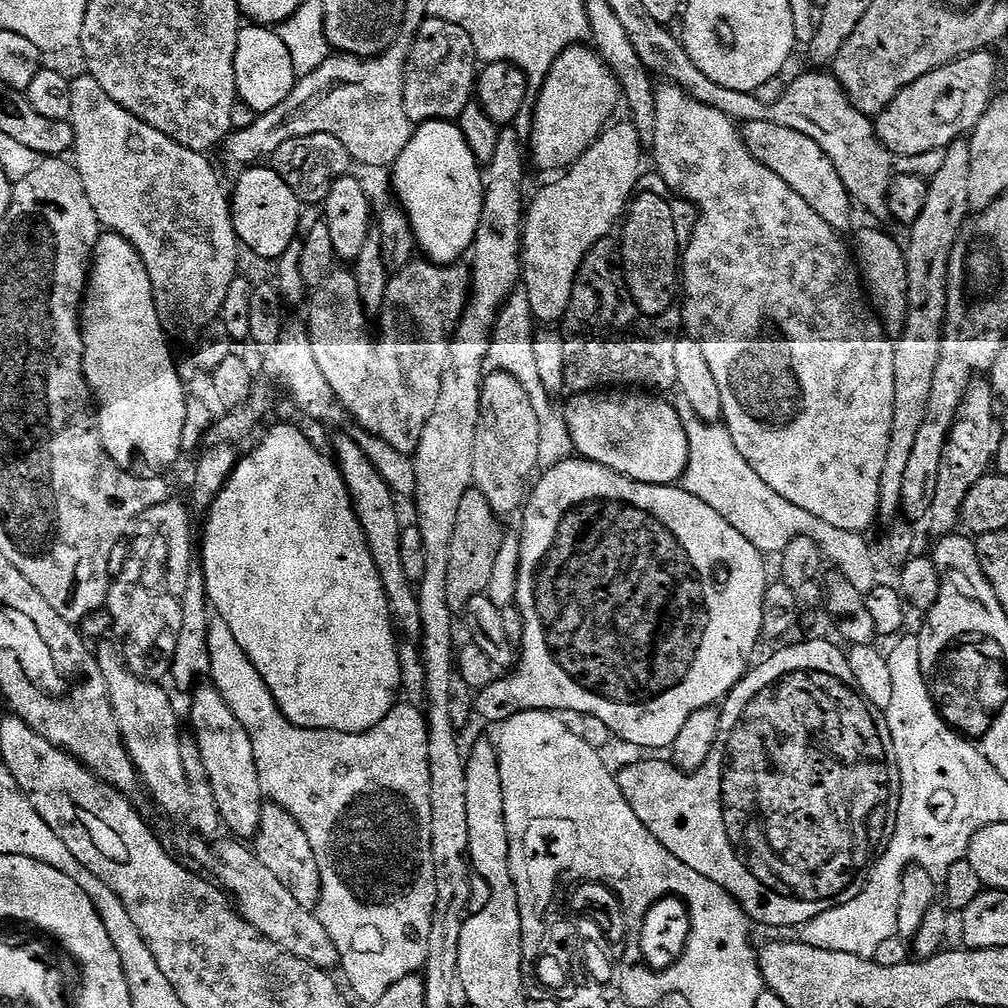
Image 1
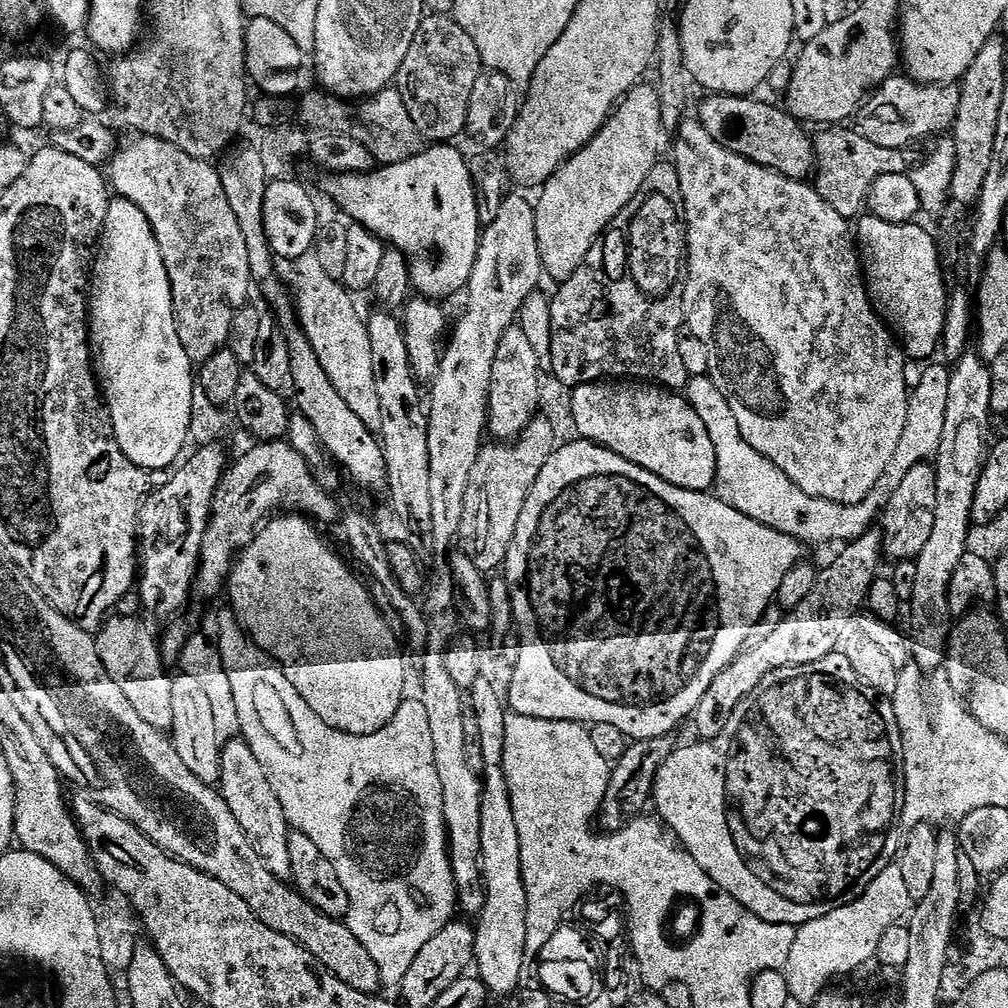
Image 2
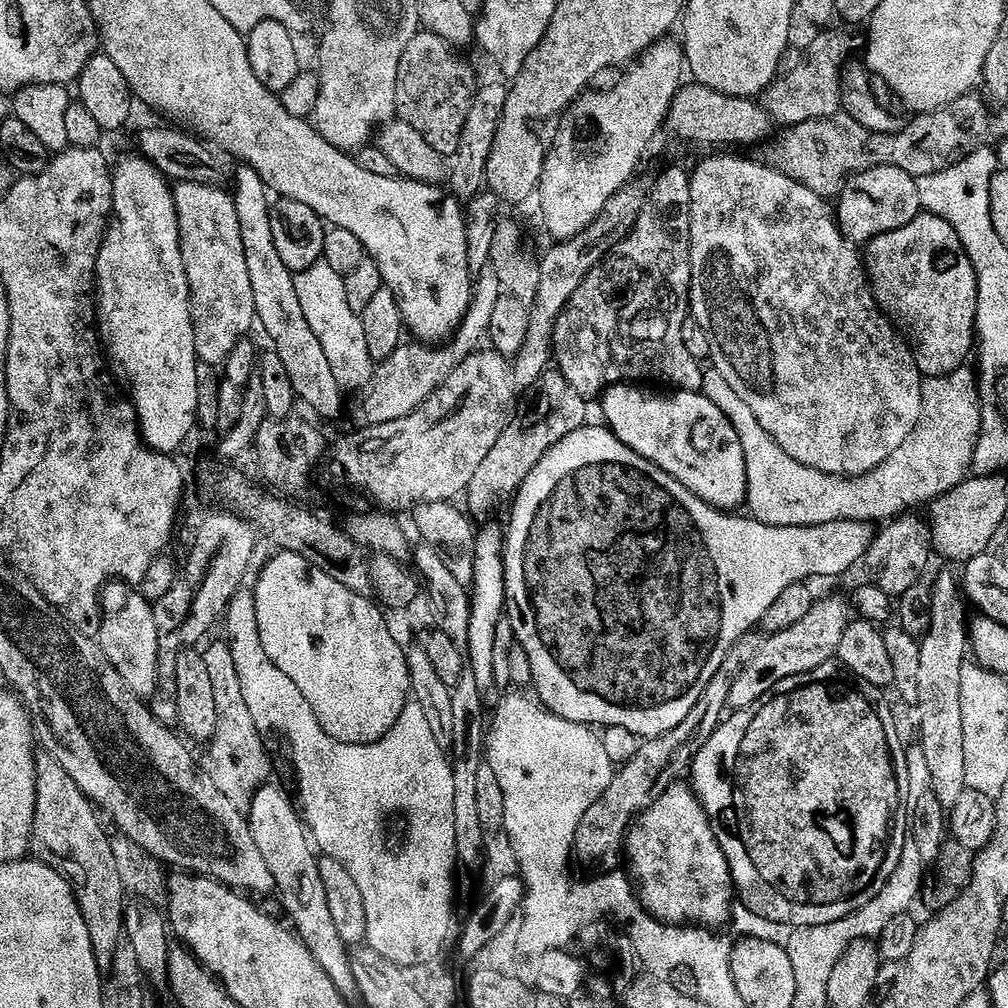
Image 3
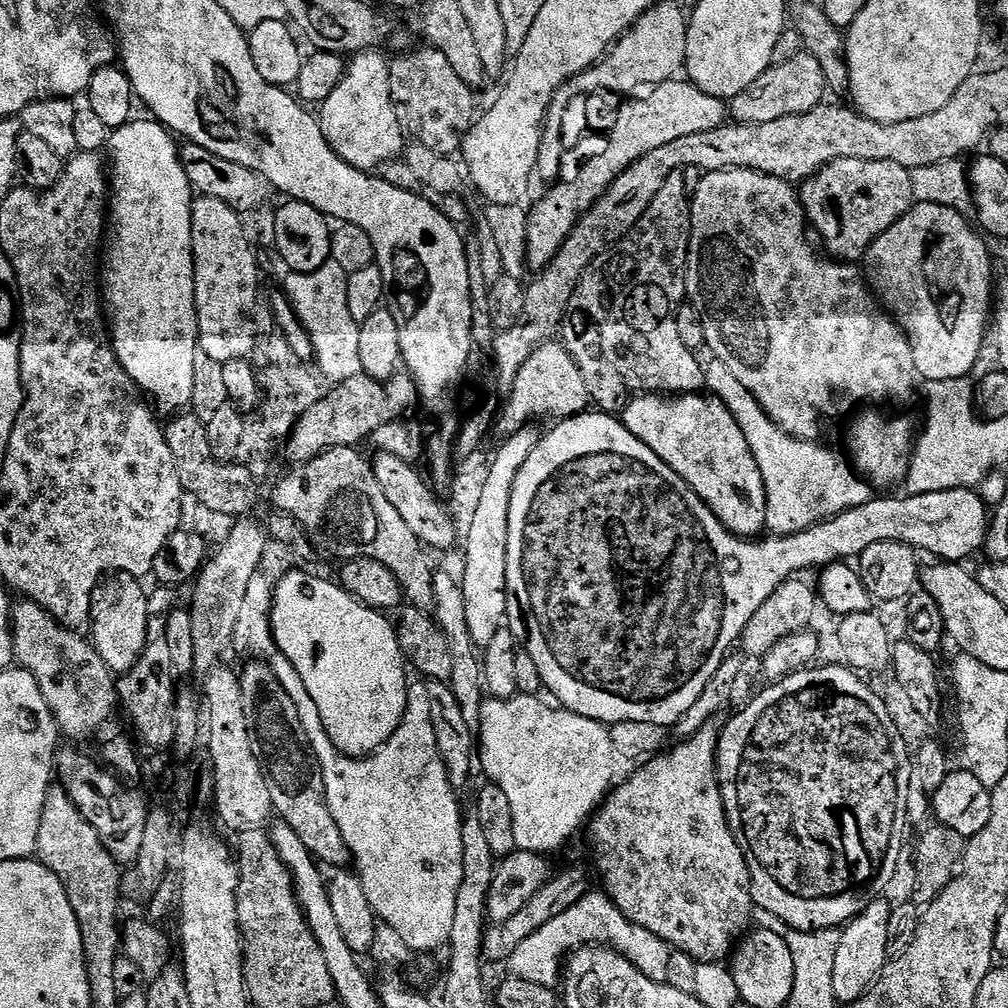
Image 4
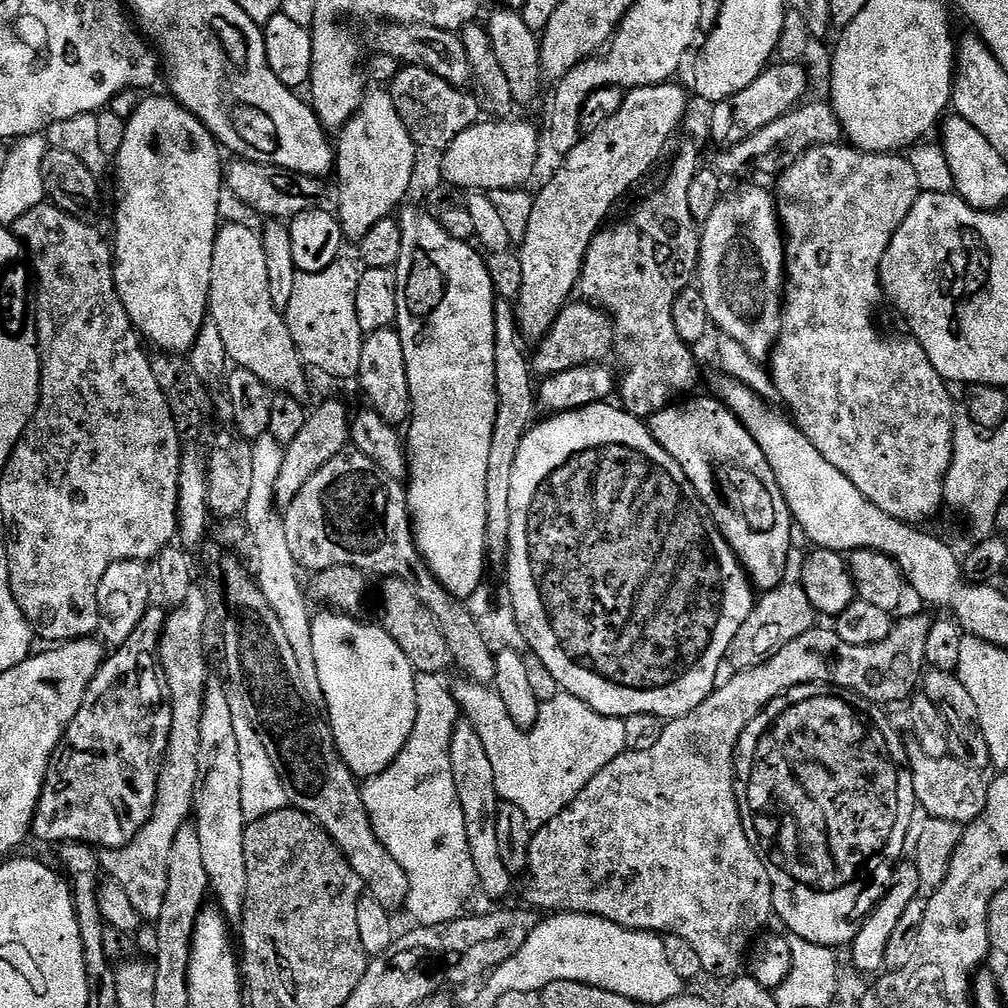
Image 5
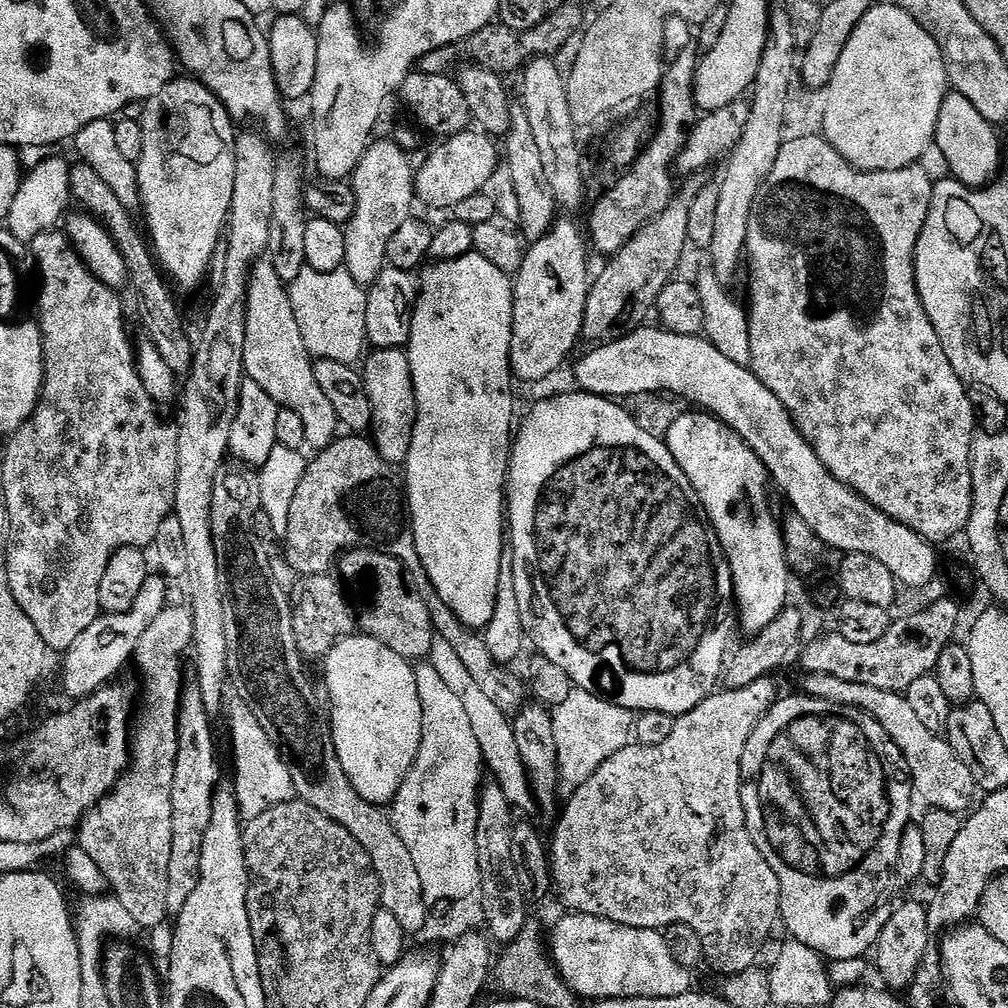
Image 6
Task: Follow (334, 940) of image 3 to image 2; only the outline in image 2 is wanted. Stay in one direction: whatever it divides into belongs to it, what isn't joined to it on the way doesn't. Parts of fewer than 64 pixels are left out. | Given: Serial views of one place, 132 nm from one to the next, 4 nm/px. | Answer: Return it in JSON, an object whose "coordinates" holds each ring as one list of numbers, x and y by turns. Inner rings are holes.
{"coordinates":[[235,738,223,745,220,753,220,778,218,791,224,797,226,806,230,806,230,814,242,826,242,830,254,838,258,845,261,860,273,870,287,869,288,843,290,825,284,817,282,806,270,786,270,782,260,771,260,764,254,758,248,743,243,738]]}

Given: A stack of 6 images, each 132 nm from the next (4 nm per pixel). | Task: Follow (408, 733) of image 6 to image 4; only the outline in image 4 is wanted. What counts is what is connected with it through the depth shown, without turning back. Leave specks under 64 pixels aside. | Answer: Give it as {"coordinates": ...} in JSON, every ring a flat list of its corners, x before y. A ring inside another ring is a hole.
{"coordinates":[[308,570,288,572,280,580,275,581,274,584,272,594,272,631,276,637,279,655,283,659,288,660,294,666,294,670,298,670,302,682,306,682,306,690,310,694,310,698,314,698,314,706,318,706,318,718,322,718,322,726,326,730,330,742,334,742,334,746,343,756,363,758,372,755,373,752,377,752,392,737,394,730,398,730,408,705,410,677,404,673,404,668,406,669,404,651,401,650,400,640,396,637,396,624,393,621,388,621,387,618,389,617,383,611,368,608,358,597,352,596,345,588,341,587,335,579,322,581,319,578,312,577]]}

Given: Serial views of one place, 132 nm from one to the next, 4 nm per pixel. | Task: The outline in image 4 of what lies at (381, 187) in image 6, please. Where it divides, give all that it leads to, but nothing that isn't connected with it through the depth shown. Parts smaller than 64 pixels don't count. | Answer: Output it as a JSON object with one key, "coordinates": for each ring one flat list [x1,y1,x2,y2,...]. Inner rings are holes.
{"coordinates":[[373,50,353,55,337,89,318,108,326,142,347,164,369,174,399,161,406,152,406,133,398,122,390,90,390,60,384,54]]}

